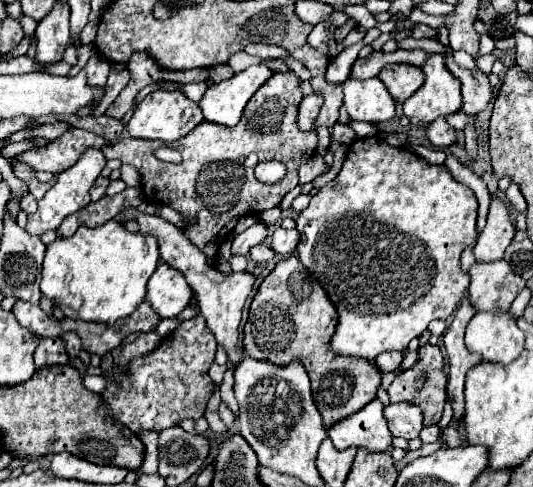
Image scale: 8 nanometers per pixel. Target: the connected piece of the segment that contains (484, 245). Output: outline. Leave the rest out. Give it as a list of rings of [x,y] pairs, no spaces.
[[[491,194],[487,226],[483,228],[479,242],[473,250],[477,262],[501,260],[505,254],[505,248],[511,244],[515,232],[517,230],[515,230],[515,224],[511,220],[511,214],[509,214],[505,202],[499,196]]]

